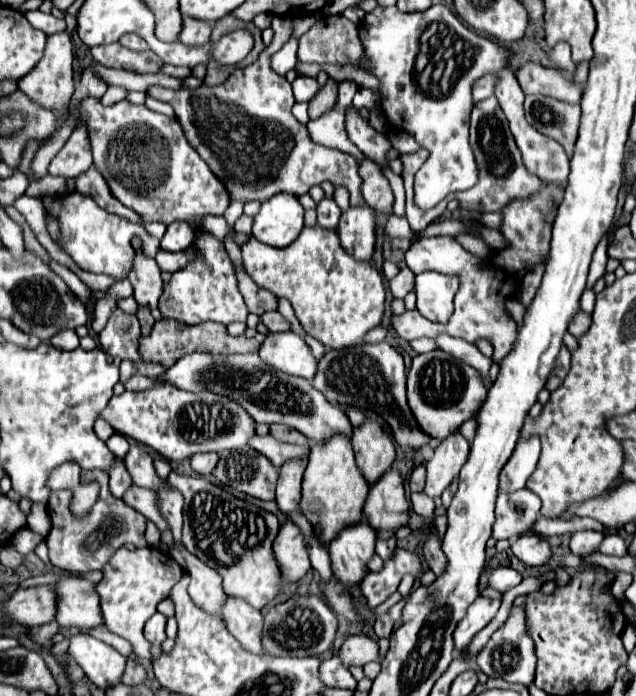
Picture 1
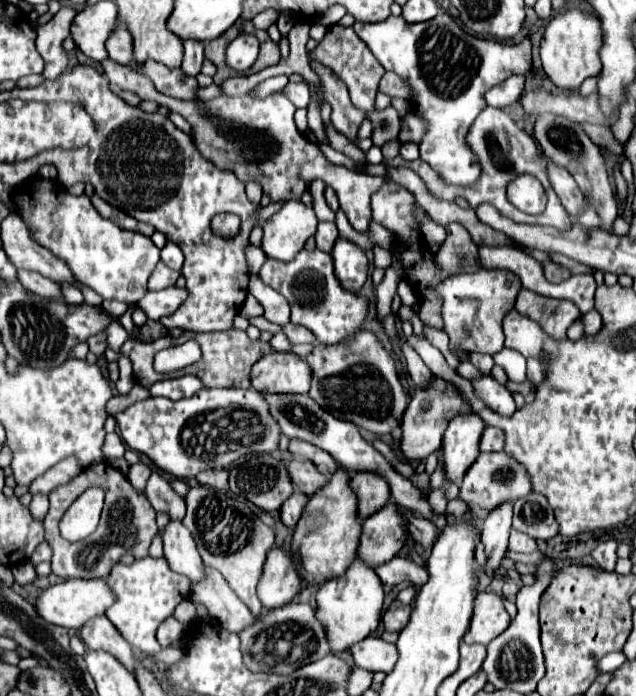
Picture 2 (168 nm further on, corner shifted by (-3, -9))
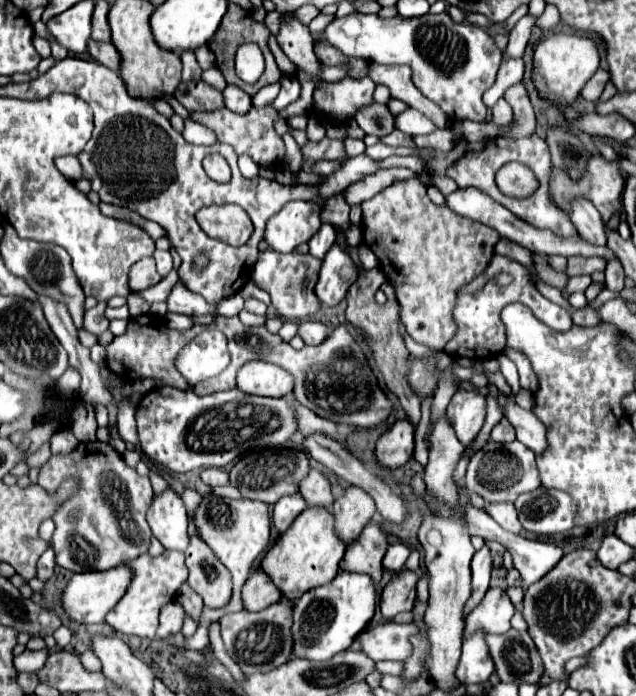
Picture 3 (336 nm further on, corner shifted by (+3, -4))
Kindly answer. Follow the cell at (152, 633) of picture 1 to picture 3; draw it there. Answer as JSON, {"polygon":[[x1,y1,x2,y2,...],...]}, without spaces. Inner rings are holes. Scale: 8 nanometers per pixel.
{"polygon":[[170,602,162,608,160,612,160,626,158,626,158,636,160,638,166,638,170,634,176,634,182,630,182,624,184,624,184,608,182,604,178,602]]}

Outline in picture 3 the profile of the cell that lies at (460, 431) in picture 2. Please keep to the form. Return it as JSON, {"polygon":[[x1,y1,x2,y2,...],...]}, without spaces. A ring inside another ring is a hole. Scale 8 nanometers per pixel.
{"polygon":[[460,388,448,404,450,424,454,426,458,440,464,444,470,444,478,436,484,424,484,416,486,416,486,396,476,390]]}

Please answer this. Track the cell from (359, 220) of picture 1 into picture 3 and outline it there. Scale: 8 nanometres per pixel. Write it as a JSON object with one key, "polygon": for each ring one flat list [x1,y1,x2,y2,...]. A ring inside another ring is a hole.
{"polygon":[[338,244,326,254,322,260,322,270,320,270,320,280,316,284,316,296,322,306,338,306,348,288,356,282,356,266,350,260,348,254,344,254]]}

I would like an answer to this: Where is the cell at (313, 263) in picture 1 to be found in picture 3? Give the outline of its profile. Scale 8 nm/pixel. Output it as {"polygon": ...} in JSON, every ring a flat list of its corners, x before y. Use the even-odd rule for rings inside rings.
{"polygon":[[274,250,260,252,260,258,252,270,252,280,264,288,272,296,272,306,284,320,310,320,320,308,320,302,314,296,314,286,318,280,318,270,320,270,320,260,310,256,310,254,280,254]]}

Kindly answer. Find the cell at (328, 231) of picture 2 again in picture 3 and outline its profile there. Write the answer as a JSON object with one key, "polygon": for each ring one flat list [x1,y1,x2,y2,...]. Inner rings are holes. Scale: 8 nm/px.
{"polygon":[[322,224,322,228,312,236,312,240,308,242,310,244,310,254,314,258,324,258,326,252,334,246,336,242,336,232,334,232,334,226,330,224]]}

